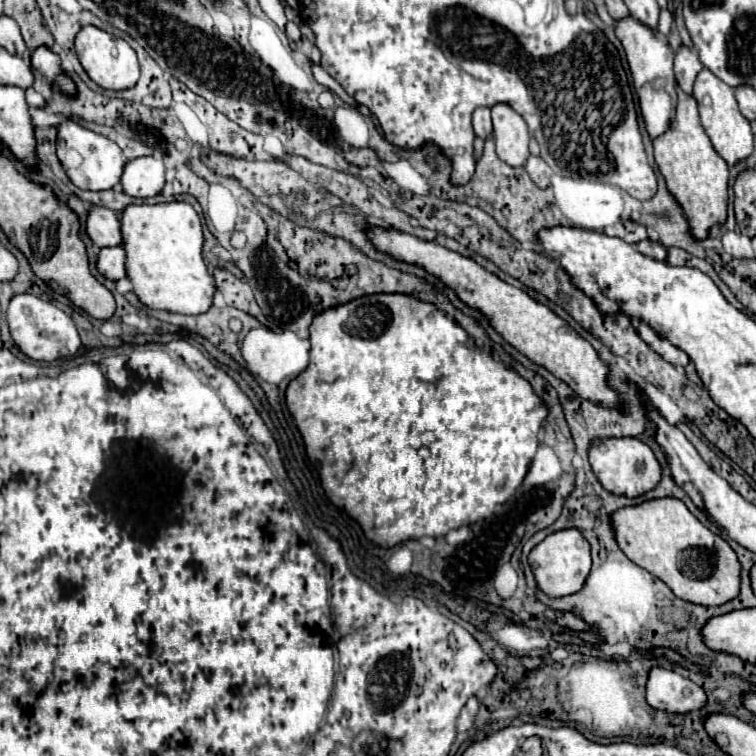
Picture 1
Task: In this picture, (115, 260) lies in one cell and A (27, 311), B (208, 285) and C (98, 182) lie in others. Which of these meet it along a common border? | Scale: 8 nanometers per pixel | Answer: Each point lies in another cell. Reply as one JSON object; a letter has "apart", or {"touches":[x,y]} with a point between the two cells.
{"A":"apart","B":{"touches":[124,260]},"C":"apart"}

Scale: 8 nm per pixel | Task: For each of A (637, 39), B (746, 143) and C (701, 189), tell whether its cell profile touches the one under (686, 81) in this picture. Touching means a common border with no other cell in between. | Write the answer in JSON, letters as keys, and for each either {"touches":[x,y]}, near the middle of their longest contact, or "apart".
{"A":{"touches":[673,71]},"B":{"touches":[695,80]},"C":{"touches":[683,91]}}

